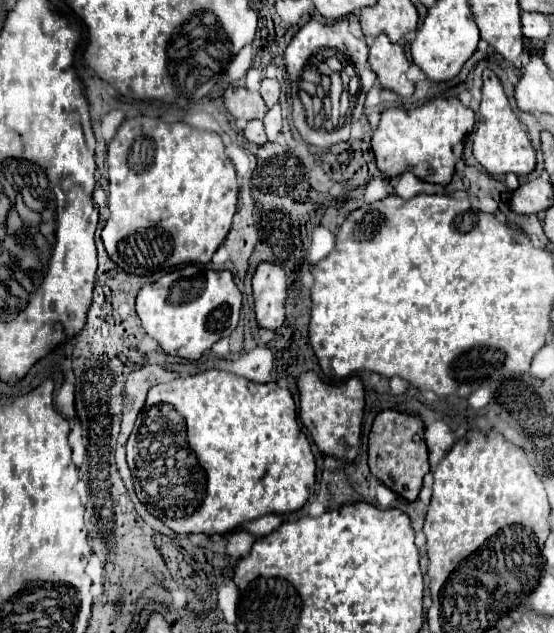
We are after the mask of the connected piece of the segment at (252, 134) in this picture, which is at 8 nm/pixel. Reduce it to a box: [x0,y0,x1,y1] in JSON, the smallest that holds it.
[243,120,267,144]

